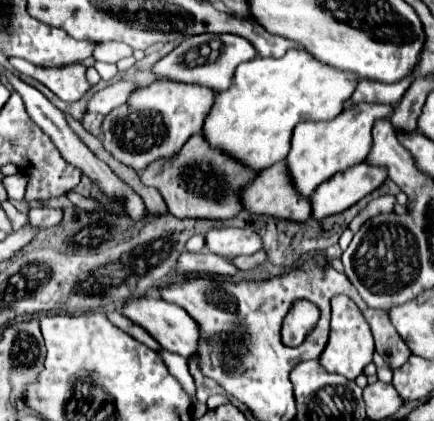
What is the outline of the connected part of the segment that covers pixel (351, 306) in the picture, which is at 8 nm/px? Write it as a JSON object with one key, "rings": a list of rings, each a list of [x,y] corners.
{"rings":[[[344,294],[334,296],[330,304],[332,304],[332,332],[330,332],[326,350],[320,356],[320,364],[332,374],[342,374],[342,376],[354,380],[358,374],[362,374],[364,366],[372,362],[374,338],[372,338],[370,326],[364,320],[360,308],[348,296],[344,296]]]}

